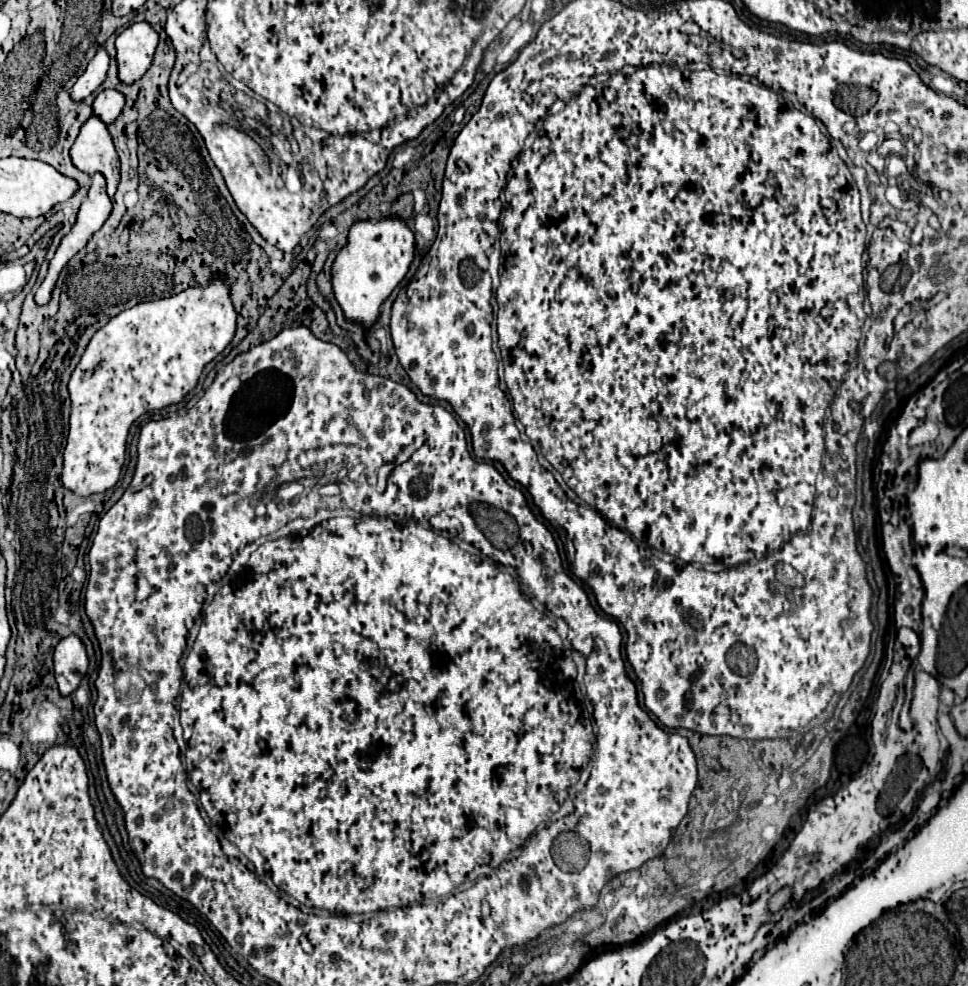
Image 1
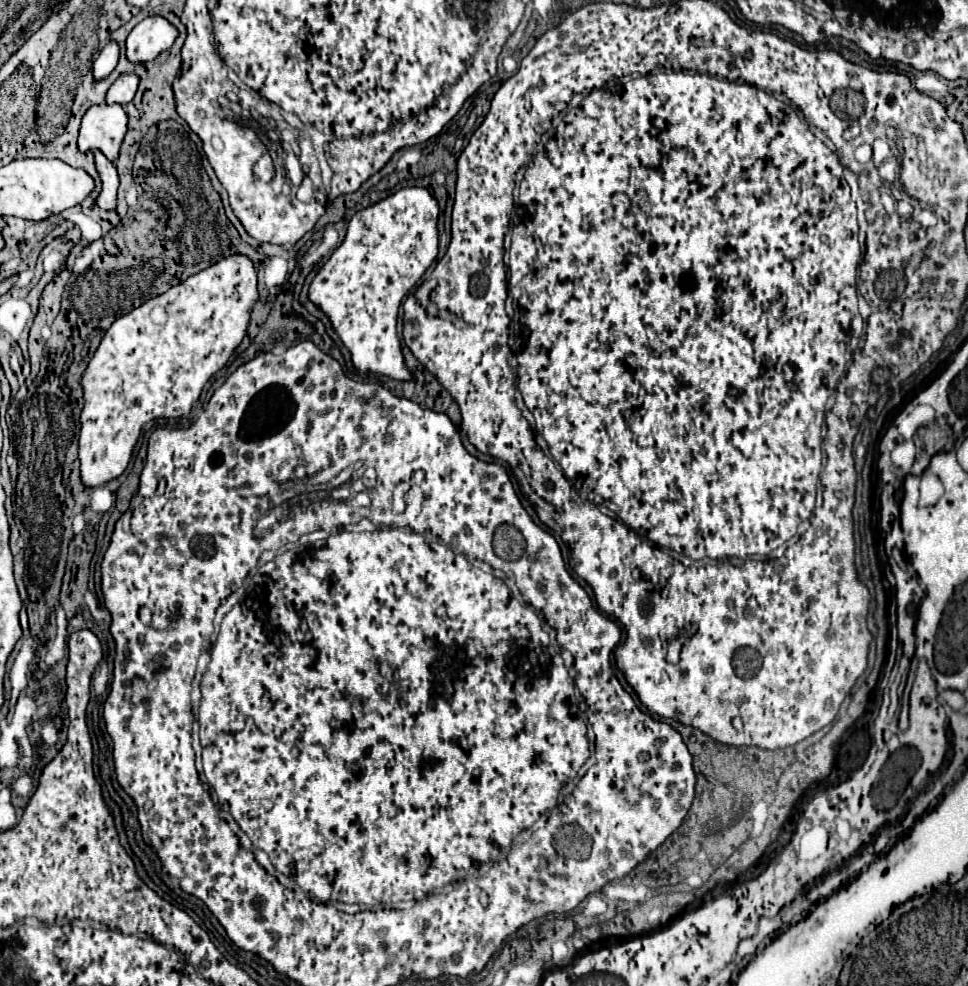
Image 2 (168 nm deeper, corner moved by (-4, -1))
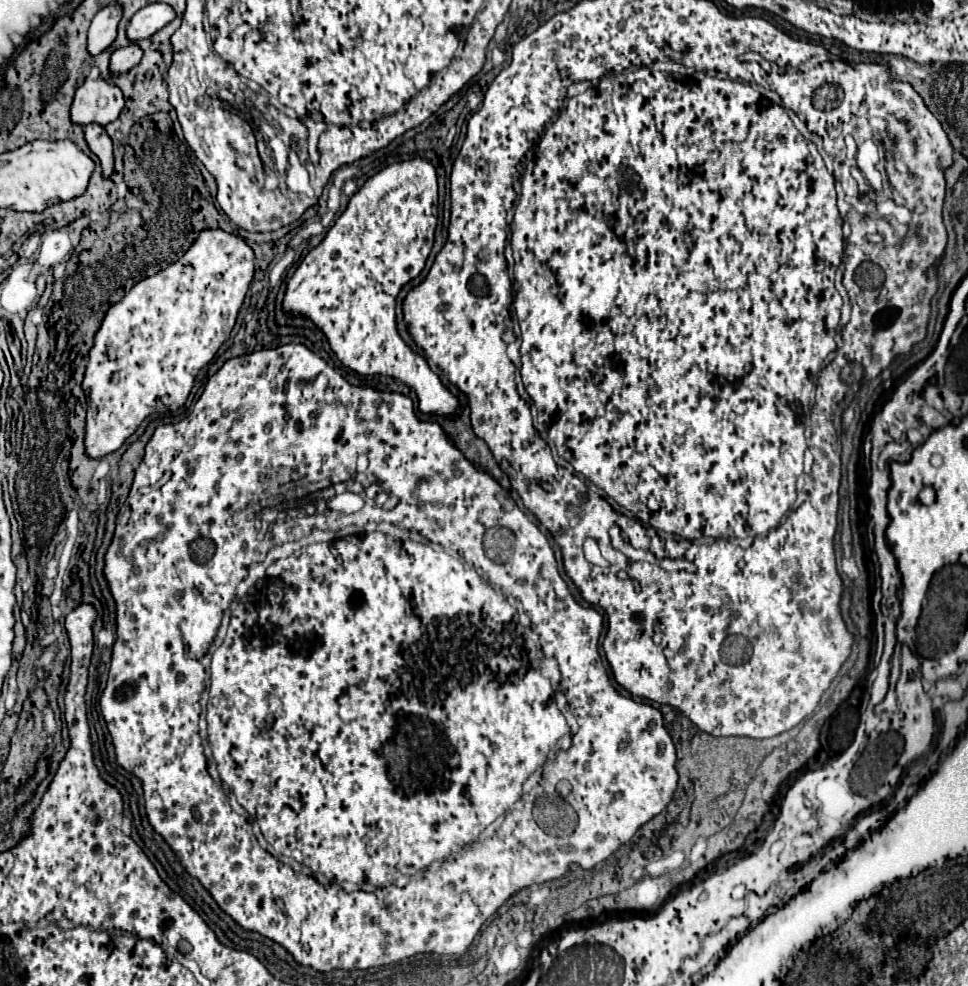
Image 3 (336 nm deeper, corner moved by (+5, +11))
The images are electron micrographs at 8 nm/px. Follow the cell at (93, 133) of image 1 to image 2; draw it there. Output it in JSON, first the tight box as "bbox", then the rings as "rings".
{"bbox":[79,104,127,160],"rings":[[[93,104],[81,122],[79,150],[99,148],[109,160],[115,160],[127,132],[127,114],[119,104]]]}

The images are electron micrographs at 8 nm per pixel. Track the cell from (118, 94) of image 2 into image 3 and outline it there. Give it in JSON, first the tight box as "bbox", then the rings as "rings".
{"bbox":[110,44,142,74],"rings":[[[136,44],[126,48],[118,48],[110,58],[110,74],[126,74],[130,72],[142,58],[142,50]]]}

